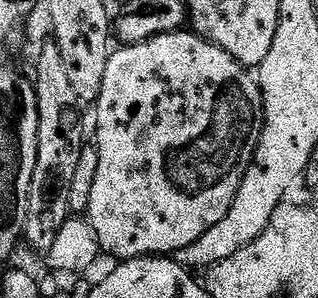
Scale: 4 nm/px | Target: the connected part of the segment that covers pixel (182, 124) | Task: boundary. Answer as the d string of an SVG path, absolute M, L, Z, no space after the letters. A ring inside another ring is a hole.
M179 31L174 33L158 34L144 42L135 45L123 44L115 48L107 59L107 67L104 72L103 87L96 102L94 121L98 124L98 140L96 146L99 153L96 177L92 184L91 198L84 210L88 222L95 231L96 239L103 254L111 253L118 257L119 262L131 261L134 257L153 257L155 255L176 255L181 249L187 249L200 235L204 235L234 205L236 191L244 179L244 175L250 166L250 160L258 146L258 140L262 134L262 91L258 88L257 80L247 69L228 51L216 47L210 41L206 41L193 31Z

